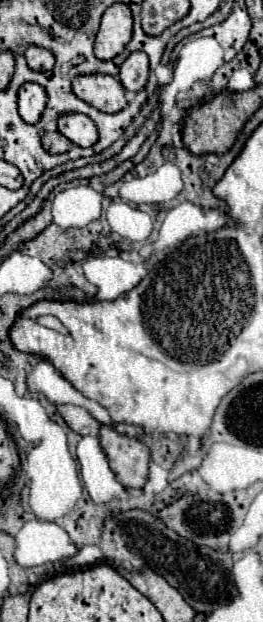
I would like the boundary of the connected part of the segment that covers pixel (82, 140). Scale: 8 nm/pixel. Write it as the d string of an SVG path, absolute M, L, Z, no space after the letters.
M67 112L57 118L59 132L77 146L89 146L97 142L97 128L93 120L79 112Z

